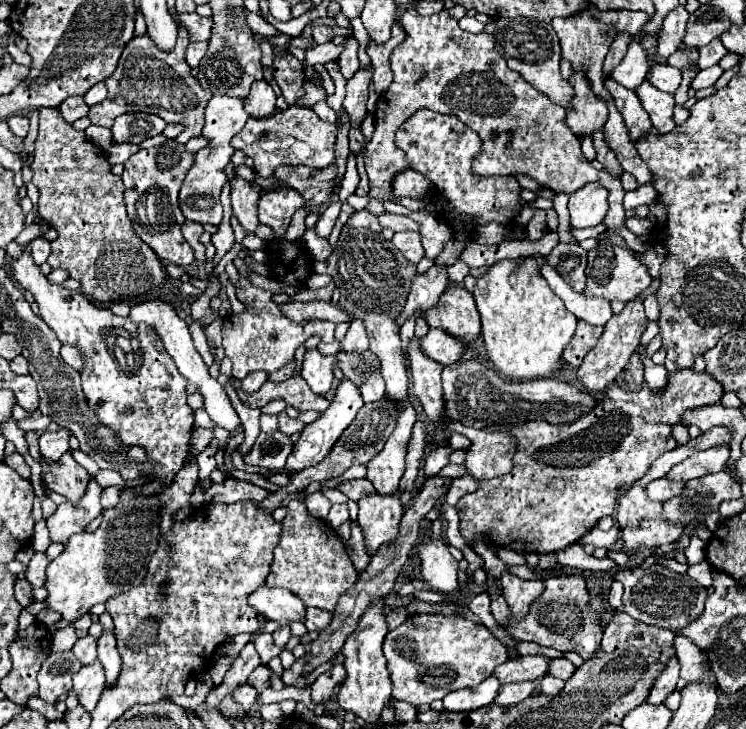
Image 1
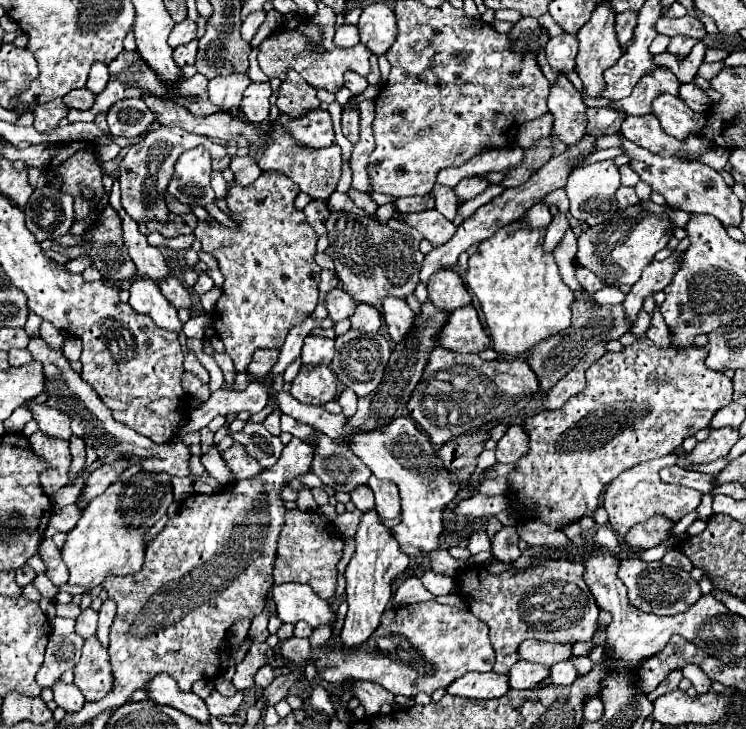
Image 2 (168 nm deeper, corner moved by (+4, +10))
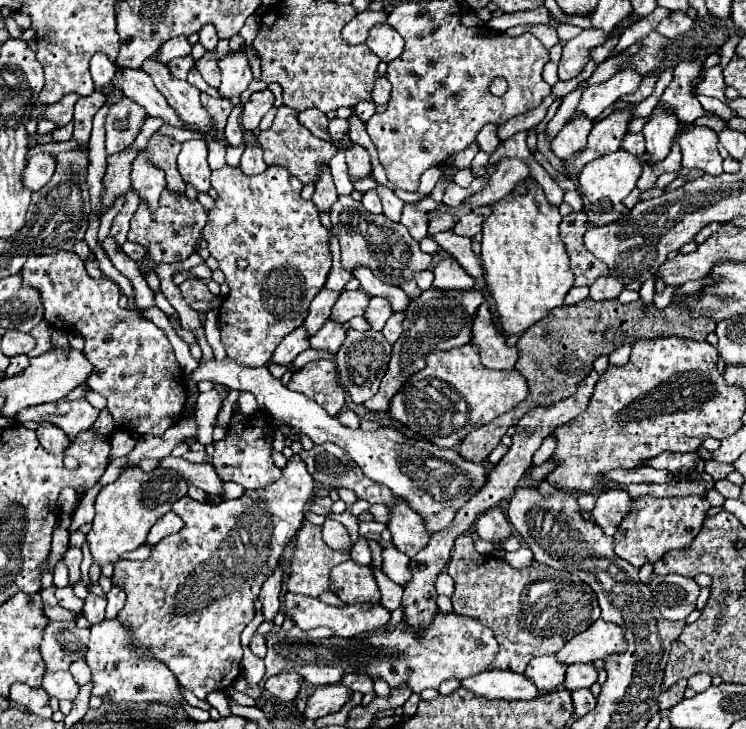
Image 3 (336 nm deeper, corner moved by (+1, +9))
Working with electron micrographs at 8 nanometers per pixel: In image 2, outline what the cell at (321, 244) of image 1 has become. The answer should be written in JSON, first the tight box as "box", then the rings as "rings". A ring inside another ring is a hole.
{"box":[304,200,330,236],"rings":[[[312,200],[306,208],[304,208],[304,214],[306,214],[306,220],[308,224],[316,230],[318,236],[326,234],[326,218],[330,216],[330,210],[328,210],[328,202],[326,200]]]}

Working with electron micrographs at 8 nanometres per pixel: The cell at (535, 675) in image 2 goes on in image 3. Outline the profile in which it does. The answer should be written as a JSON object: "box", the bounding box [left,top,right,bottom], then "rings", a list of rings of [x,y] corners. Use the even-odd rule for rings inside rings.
{"box":[525,655,567,691],"rings":[[[543,655],[543,657],[535,657],[531,659],[531,663],[525,669],[527,679],[531,679],[535,683],[535,687],[539,691],[553,691],[557,689],[563,679],[565,679],[565,669],[567,665],[559,663],[555,659],[555,655]]]}

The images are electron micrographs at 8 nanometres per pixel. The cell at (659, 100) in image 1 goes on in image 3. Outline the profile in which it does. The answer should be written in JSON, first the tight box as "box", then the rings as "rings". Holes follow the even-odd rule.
{"box":[675,123,723,175],"rings":[[[681,123],[683,131],[675,135],[675,143],[681,147],[683,153],[683,167],[689,169],[703,169],[709,175],[723,173],[723,157],[717,151],[719,135],[705,127],[693,123]]]}

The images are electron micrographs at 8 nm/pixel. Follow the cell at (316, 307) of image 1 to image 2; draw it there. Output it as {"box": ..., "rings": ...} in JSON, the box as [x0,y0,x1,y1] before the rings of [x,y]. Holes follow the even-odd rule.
{"box":[326,288,356,322],"rings":[[[334,288],[326,298],[326,308],[328,308],[328,318],[332,322],[338,322],[338,320],[350,318],[354,314],[356,300],[350,294],[346,294],[344,290]]]}

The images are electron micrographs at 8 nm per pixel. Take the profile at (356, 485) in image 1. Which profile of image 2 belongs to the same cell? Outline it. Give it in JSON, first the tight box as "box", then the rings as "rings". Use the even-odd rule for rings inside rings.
{"box":[350,486,376,512],"rings":[[[360,486],[360,488],[356,488],[350,496],[352,496],[354,506],[356,506],[358,510],[362,510],[362,512],[368,512],[368,510],[374,510],[374,508],[376,508],[374,498],[372,498],[372,490],[370,490],[368,486]]]}

